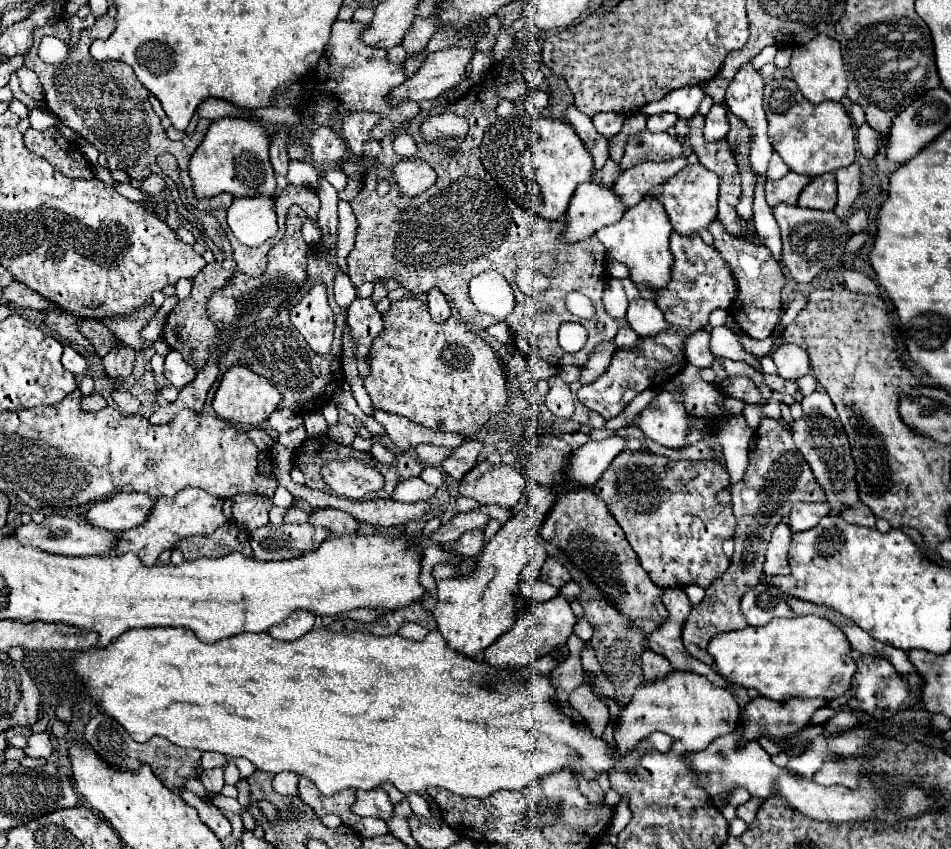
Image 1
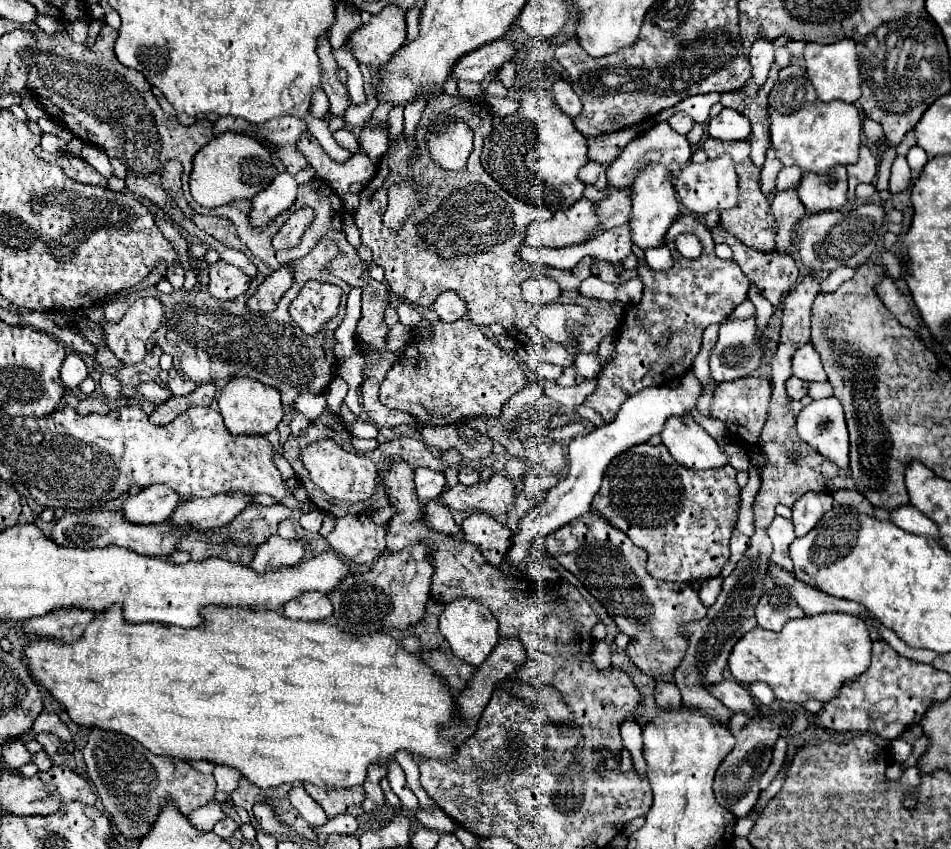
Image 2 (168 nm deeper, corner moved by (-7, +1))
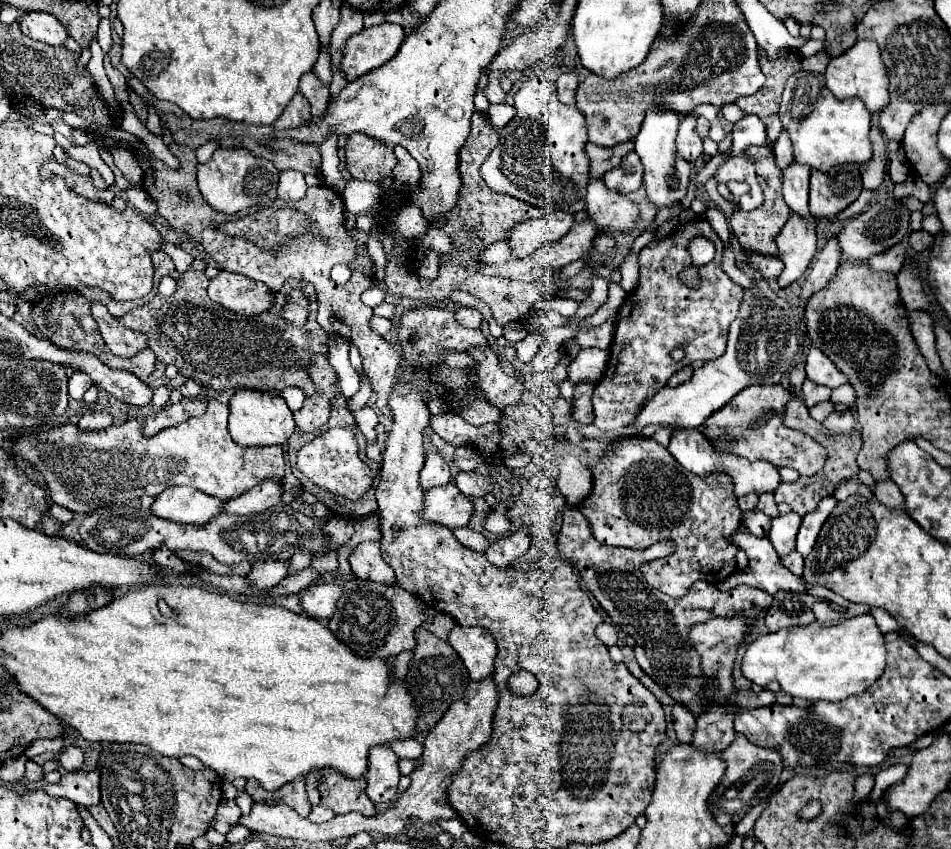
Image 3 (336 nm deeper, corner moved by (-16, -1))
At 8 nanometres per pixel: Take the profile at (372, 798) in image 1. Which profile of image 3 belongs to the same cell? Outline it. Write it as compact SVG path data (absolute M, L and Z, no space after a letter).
M376 746L376 750L370 750L366 794L376 806L390 802L396 796L398 778L398 758L390 750L390 746Z

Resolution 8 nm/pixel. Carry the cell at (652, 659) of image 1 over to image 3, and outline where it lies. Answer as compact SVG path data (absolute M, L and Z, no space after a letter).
M674 704L672 706L672 724L674 724L674 730L676 730L676 736L680 742L688 742L692 740L692 730L694 730L694 724L696 724L696 718L694 714L684 706L684 704Z

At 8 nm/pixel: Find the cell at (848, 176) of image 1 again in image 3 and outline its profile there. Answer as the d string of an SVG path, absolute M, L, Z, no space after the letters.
M872 126L870 130L870 140L872 140L872 150L874 150L874 156L870 162L862 164L860 166L860 176L862 176L862 184L866 190L876 190L884 176L886 176L886 142L880 134L880 128L878 126Z

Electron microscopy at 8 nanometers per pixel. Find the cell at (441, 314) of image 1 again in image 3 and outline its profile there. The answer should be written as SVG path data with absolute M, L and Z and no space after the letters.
M458 308L456 310L456 320L464 328L480 328L482 314L476 308Z

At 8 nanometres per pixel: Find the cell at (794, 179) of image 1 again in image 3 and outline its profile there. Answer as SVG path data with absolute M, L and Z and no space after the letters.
M792 212L786 226L778 234L776 244L780 250L778 258L784 262L784 272L778 278L778 286L786 288L806 272L816 254L816 218L812 214L800 216Z

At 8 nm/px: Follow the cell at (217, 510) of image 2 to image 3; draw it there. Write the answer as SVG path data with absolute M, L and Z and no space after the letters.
M264 480L252 490L244 492L238 498L232 498L226 502L224 512L236 514L236 516L248 516L254 512L264 512L276 504L280 504L282 488L274 480Z

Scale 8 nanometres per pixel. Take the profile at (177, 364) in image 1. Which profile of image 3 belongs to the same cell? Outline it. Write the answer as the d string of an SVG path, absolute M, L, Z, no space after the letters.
M186 380L186 382L180 386L180 392L182 392L184 398L192 400L192 398L198 398L198 396L204 392L204 388L198 382L194 382L194 380Z

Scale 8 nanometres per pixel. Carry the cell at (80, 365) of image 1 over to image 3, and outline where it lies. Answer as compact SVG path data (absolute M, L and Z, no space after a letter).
M76 370L76 372L72 372L72 376L70 376L70 380L68 380L68 394L70 394L70 398L74 398L74 400L82 400L84 392L86 392L90 386L92 386L90 376L84 374L84 372L80 372L80 370Z

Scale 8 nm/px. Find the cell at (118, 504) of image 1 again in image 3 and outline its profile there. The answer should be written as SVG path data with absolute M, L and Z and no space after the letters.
M170 486L154 498L150 512L158 518L182 524L206 524L224 510L224 502L192 486Z

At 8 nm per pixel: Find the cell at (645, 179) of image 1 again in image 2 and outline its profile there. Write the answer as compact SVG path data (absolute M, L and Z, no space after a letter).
M631 188L615 190L609 198L599 200L597 208L599 208L599 224L603 224L603 228L599 228L597 234L625 224L631 214Z

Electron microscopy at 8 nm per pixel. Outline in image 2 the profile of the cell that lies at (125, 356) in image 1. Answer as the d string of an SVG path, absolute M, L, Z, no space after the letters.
M153 296L139 298L139 300L129 308L129 312L123 316L123 320L121 320L121 322L115 322L115 324L105 320L101 306L91 306L91 308L87 308L87 310L83 310L83 312L85 312L85 316L87 316L89 320L97 322L97 324L103 328L103 336L105 336L105 340L107 340L109 350L111 350L125 366L129 366L129 364L137 364L137 362L141 362L141 360L145 358L145 354L147 354L145 342L147 342L147 338L149 338L149 336L159 328L159 324L161 324L163 304L161 304L157 298L153 298Z

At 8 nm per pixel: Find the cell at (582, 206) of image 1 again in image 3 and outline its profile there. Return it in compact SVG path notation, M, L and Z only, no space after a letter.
M563 210L545 212L542 218L528 219L514 226L508 242L516 258L526 258L534 254L544 244L554 244L562 240L574 224L574 214Z

